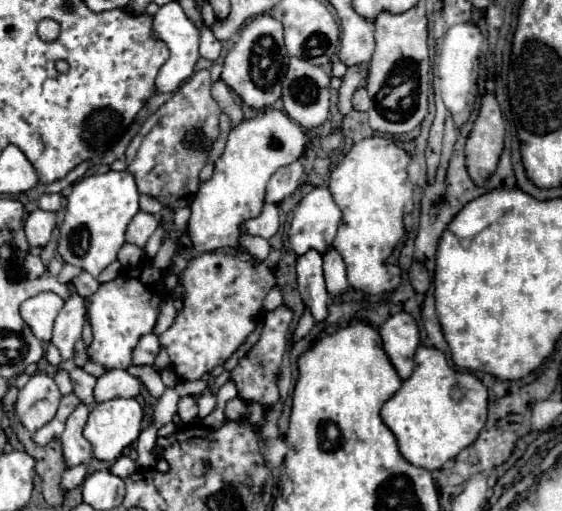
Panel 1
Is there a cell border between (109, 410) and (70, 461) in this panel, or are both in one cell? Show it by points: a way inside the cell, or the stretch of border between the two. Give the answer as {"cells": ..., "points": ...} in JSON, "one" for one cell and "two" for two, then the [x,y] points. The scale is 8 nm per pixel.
{"cells":"two","points":[[90,408],[89,418],[83,435],[92,445],[94,459]]}

